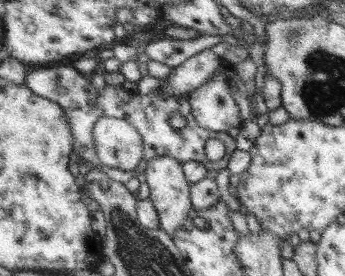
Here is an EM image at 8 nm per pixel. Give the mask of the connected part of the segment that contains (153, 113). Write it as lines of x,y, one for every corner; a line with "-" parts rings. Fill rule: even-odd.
60,63
52,65
50,68
38,68
28,73
26,85
43,98
48,98
53,102
59,103
65,110
72,126
74,150
84,161
88,161
103,172
106,172
113,180
127,184
138,173
144,173
148,170
149,162
153,158
160,156
170,156
179,160
181,163
195,160
201,162
209,171
219,171
225,169
228,165
228,159
231,153
235,152
235,141
221,131
207,130
197,122
192,111
191,103
187,97
173,96
166,94
162,89
156,89
146,95
136,93
127,93
121,87
105,85
103,89
97,89
91,84
89,76
84,75
73,65
-
173,112
178,112
186,118
186,125
182,129
175,129
169,124
169,116
-
104,117
127,118
131,124
137,126
137,130
143,134
145,140
145,158
140,163
140,167
134,171
125,171
119,168
113,168
101,163
100,156
96,151
94,138
94,129
97,122
-
209,139
219,139
225,147
225,154
219,162
211,162
206,155
206,144

